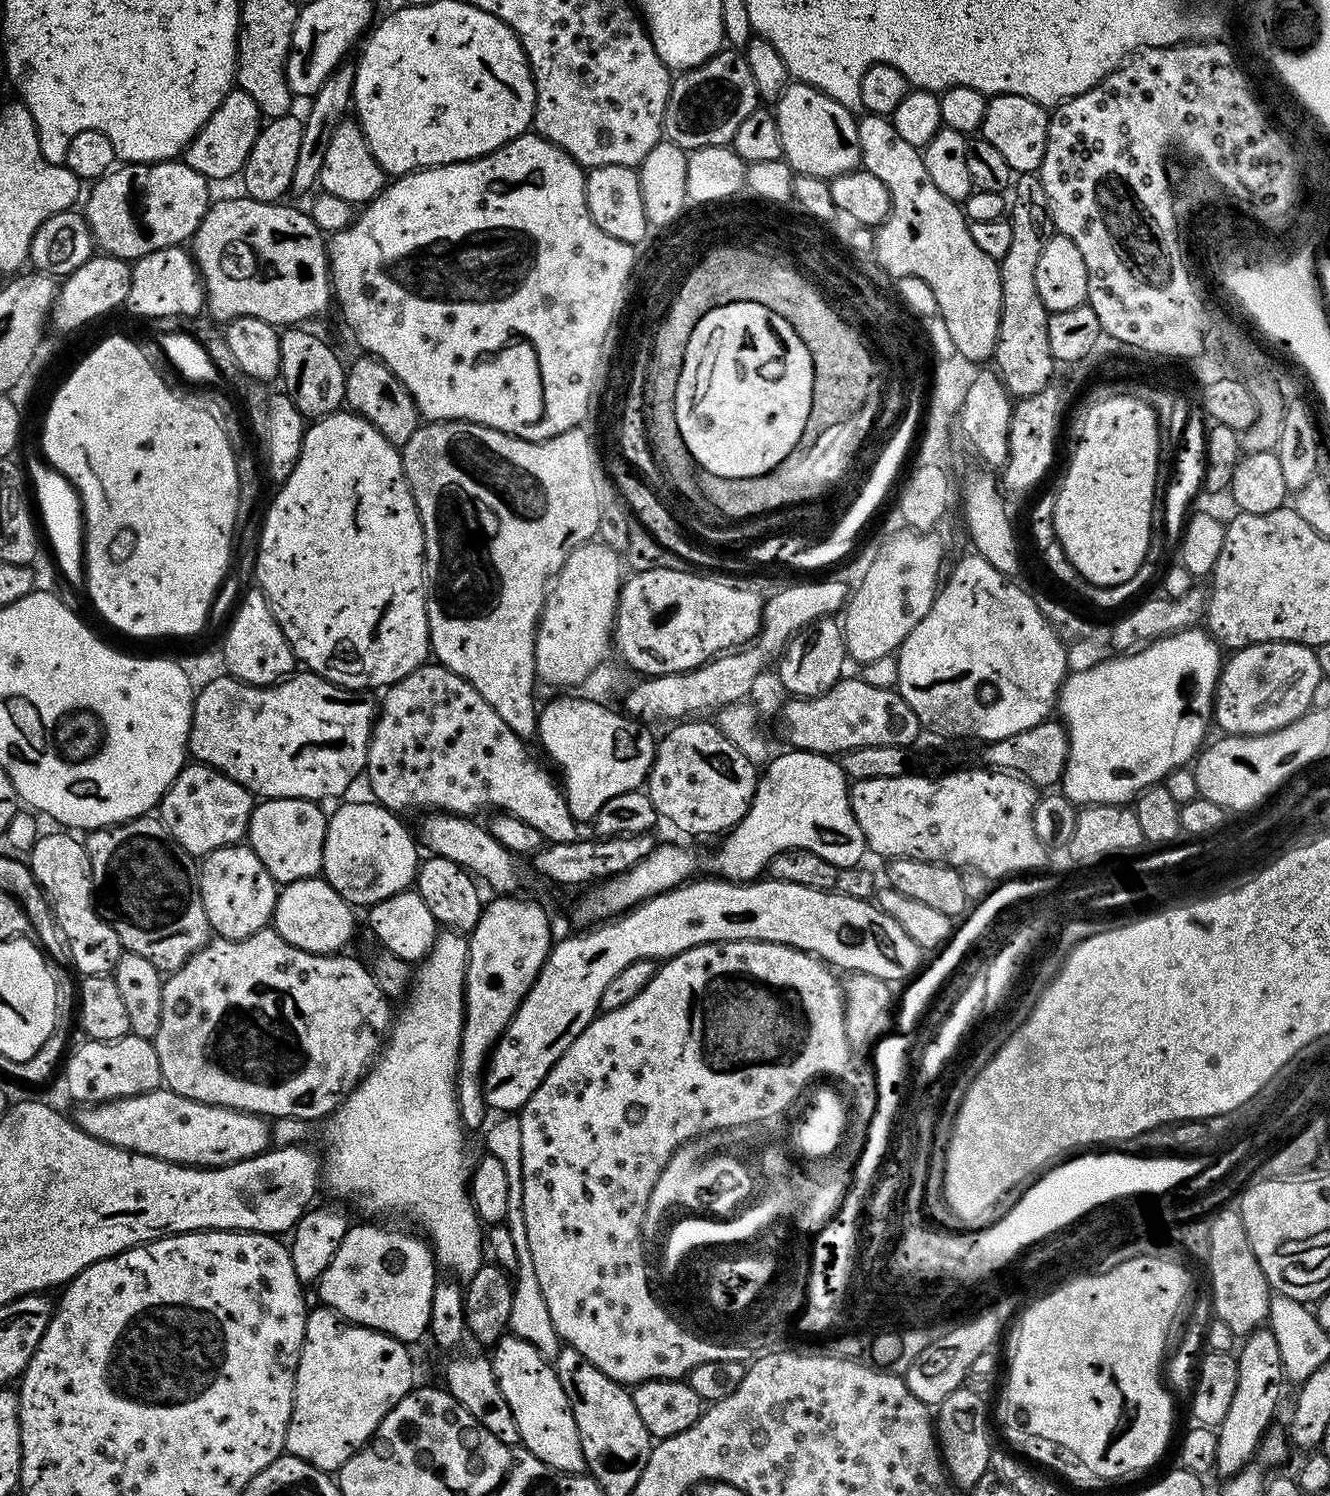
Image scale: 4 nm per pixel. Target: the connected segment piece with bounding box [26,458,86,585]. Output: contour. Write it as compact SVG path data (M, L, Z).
M41 459L30 461L26 464L26 470L30 477L42 528L43 531L45 528L48 534L58 566L70 583L81 585L85 581L86 573L83 562L83 504L80 496L63 475Z

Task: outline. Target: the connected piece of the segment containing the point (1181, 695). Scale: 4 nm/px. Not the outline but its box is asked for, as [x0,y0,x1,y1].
[1058,627,1222,806]

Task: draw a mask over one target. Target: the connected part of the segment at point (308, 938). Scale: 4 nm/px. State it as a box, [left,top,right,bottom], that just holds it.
[271,878,356,954]

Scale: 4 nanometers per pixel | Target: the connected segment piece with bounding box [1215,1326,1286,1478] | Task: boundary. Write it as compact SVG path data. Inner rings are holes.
M1265 1326L1250 1333L1239 1345L1236 1356L1238 1366L1238 1387L1234 1390L1234 1399L1226 1418L1218 1426L1217 1456L1215 1471L1227 1478L1239 1472L1255 1457L1264 1433L1273 1427L1272 1419L1276 1416L1276 1407L1280 1404L1280 1391L1286 1385L1282 1354L1278 1351L1278 1342L1272 1329Z

